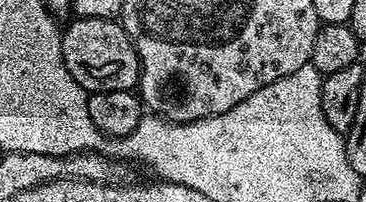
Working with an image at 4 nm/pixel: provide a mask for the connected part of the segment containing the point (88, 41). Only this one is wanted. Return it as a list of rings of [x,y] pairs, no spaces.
[[[85,18],[72,19],[68,28],[61,32],[63,61],[69,74],[88,93],[109,90],[132,91],[139,83],[139,55],[118,19]]]

